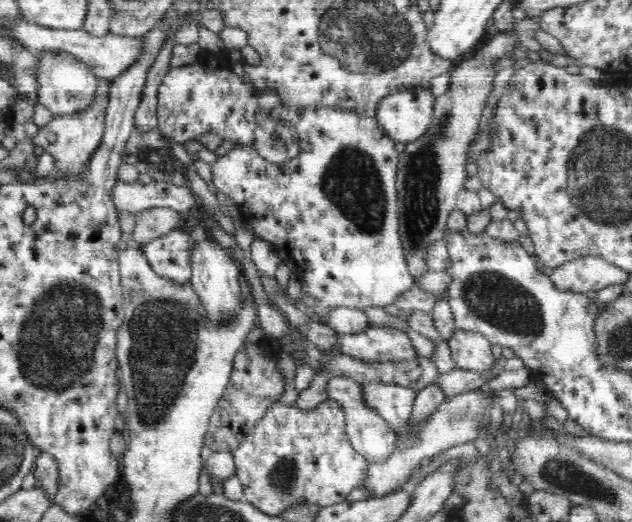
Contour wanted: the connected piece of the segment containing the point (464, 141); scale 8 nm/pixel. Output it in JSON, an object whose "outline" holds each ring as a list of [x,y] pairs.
{"outline":[[[517,16],[516,24],[510,32],[499,32],[480,51],[476,52],[476,55],[469,55],[456,64],[451,70],[448,91],[436,98],[430,126],[420,138],[417,138],[414,142],[406,143],[404,150],[398,153],[396,188],[398,191],[399,231],[406,263],[408,263],[408,269],[410,269],[412,276],[418,276],[423,270],[428,270],[425,257],[426,249],[435,240],[443,238],[444,231],[447,229],[447,218],[450,212],[456,209],[458,193],[465,188],[464,181],[467,177],[465,166],[468,148],[479,132],[480,114],[482,109],[485,108],[488,94],[492,92],[492,83],[496,75],[493,66],[498,59],[509,58],[509,54],[518,45],[536,52],[541,48],[535,39],[536,29],[540,29],[538,17]]]}

